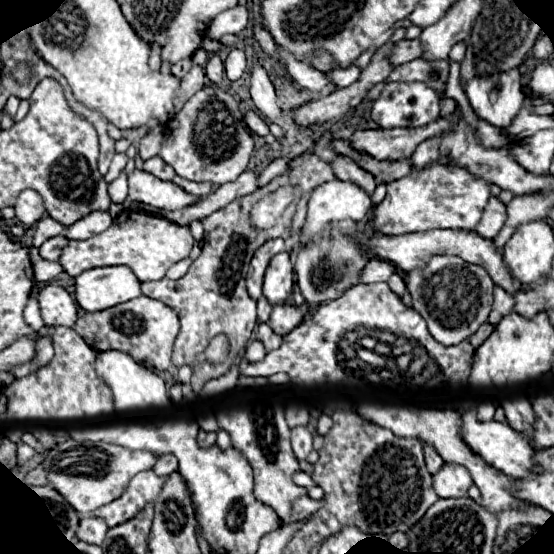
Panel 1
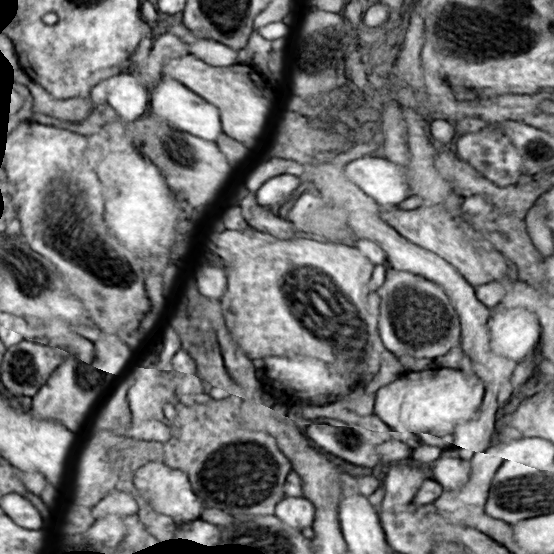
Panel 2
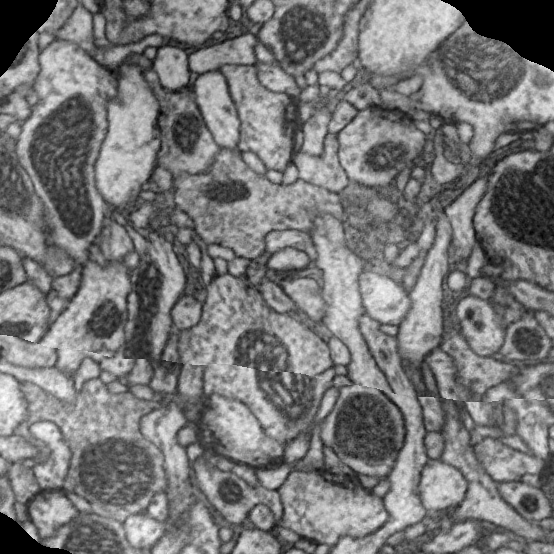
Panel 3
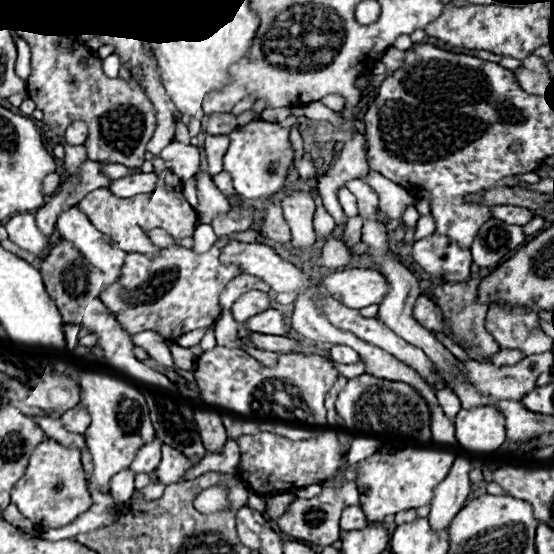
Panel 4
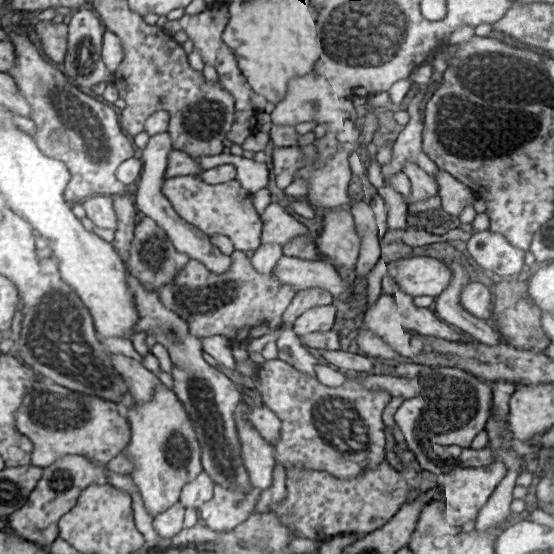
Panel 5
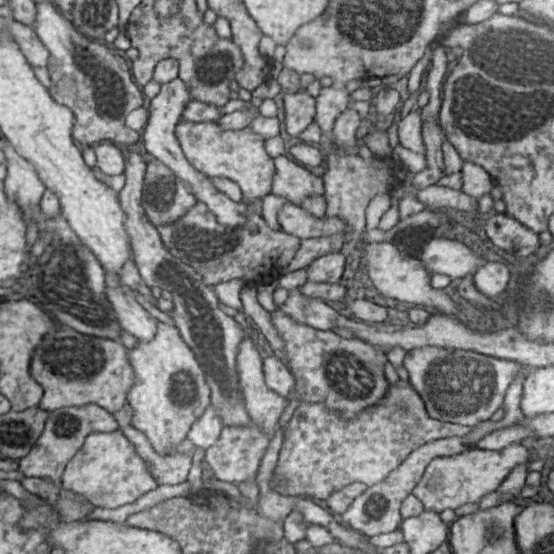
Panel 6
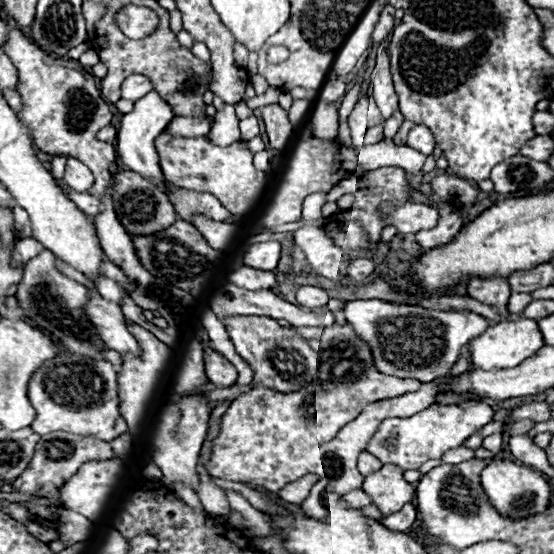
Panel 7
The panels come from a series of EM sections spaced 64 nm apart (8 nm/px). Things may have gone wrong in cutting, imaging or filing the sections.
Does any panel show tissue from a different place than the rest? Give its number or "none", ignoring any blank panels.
none

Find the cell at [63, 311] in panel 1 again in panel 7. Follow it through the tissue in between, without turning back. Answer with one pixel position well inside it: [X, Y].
[78, 176]

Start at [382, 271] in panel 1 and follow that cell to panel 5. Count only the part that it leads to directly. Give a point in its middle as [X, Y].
[408, 371]

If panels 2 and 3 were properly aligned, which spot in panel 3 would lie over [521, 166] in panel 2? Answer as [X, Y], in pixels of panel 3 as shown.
[505, 346]

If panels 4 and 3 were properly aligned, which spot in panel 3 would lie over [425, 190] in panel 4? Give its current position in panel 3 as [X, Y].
[497, 261]

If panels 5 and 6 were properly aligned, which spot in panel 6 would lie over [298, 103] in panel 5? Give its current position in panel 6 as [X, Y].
[309, 51]

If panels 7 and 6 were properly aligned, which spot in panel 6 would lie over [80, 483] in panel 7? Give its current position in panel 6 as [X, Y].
[83, 459]

